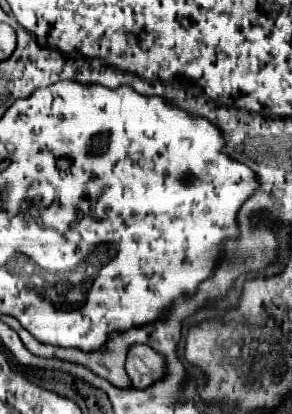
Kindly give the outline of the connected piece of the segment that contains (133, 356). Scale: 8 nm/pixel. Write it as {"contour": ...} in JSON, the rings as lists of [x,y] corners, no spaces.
{"contour":[[[133,345],[127,353],[127,373],[135,389],[149,389],[167,375],[167,359],[149,345]]]}

